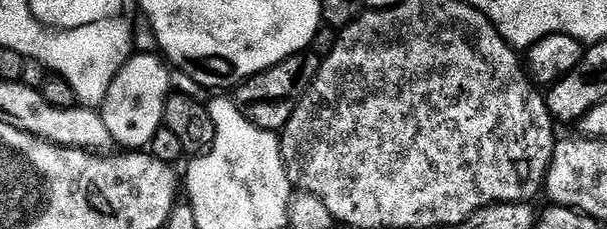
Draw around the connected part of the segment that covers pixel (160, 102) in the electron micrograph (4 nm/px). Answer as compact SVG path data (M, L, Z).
M131 54L130 58L126 60L126 64L118 70L118 75L110 86L110 92L106 94L106 102L100 107L101 117L110 130L111 140L115 144L123 143L126 146L123 148L126 149L142 149L154 140L156 132L165 124L166 103L169 102L172 94L172 88L170 88L171 68L168 66L167 60L162 57L157 59L154 55L138 54Z

